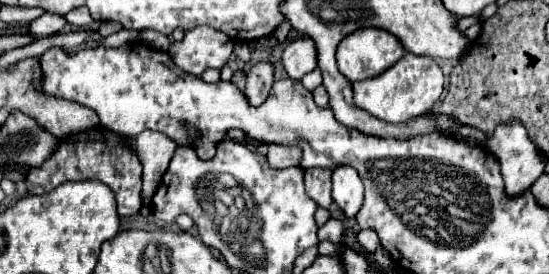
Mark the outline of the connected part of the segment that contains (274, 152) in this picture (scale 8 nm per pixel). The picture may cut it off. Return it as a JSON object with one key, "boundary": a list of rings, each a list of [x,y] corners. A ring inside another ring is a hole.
{"boundary":[[[270,144],[268,146],[268,164],[272,168],[290,168],[300,164],[302,158],[302,150],[294,148],[294,146],[278,146],[278,144]]]}

